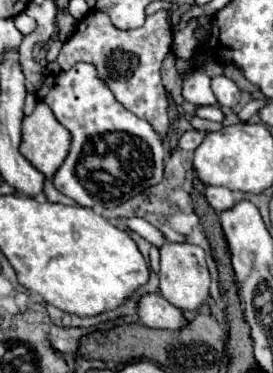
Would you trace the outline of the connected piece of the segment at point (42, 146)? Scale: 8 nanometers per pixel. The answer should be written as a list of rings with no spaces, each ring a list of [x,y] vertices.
[[[38,102],[36,110],[24,118],[20,152],[46,178],[52,178],[66,160],[70,142],[70,132],[56,120],[48,104]]]

